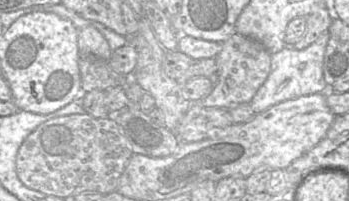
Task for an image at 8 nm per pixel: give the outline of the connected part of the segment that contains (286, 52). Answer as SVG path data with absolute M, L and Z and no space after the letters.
M326 31L305 49L295 50L285 47L283 50L271 54L270 73L250 102L254 113L262 113L283 101L315 93L325 93L329 86L323 77L323 61L328 40L329 33Z

